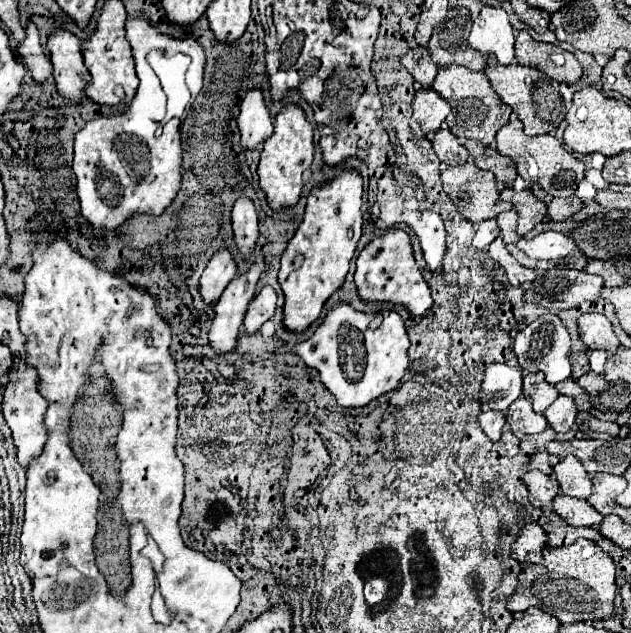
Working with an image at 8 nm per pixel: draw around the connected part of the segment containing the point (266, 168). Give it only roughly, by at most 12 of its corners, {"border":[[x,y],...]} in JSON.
{"border":[[297,104],[273,118],[259,188],[273,210],[297,204],[313,128]]}

